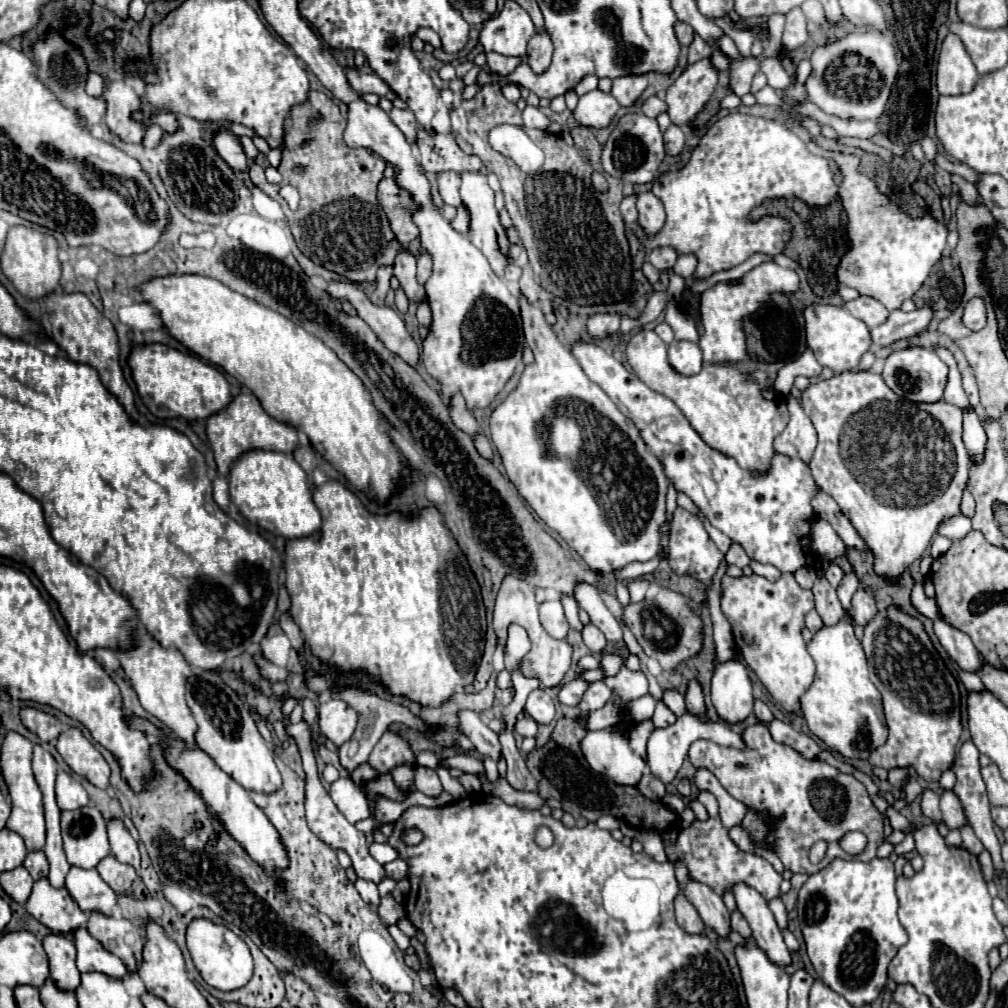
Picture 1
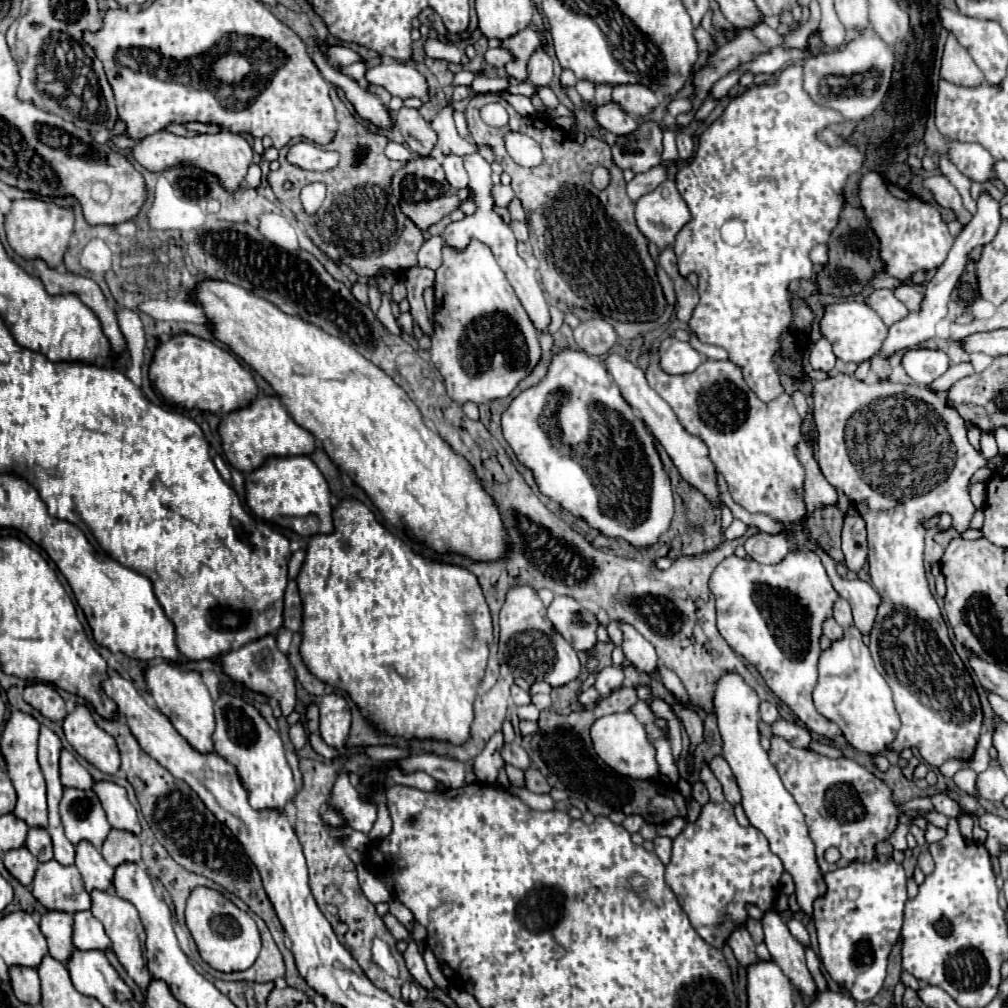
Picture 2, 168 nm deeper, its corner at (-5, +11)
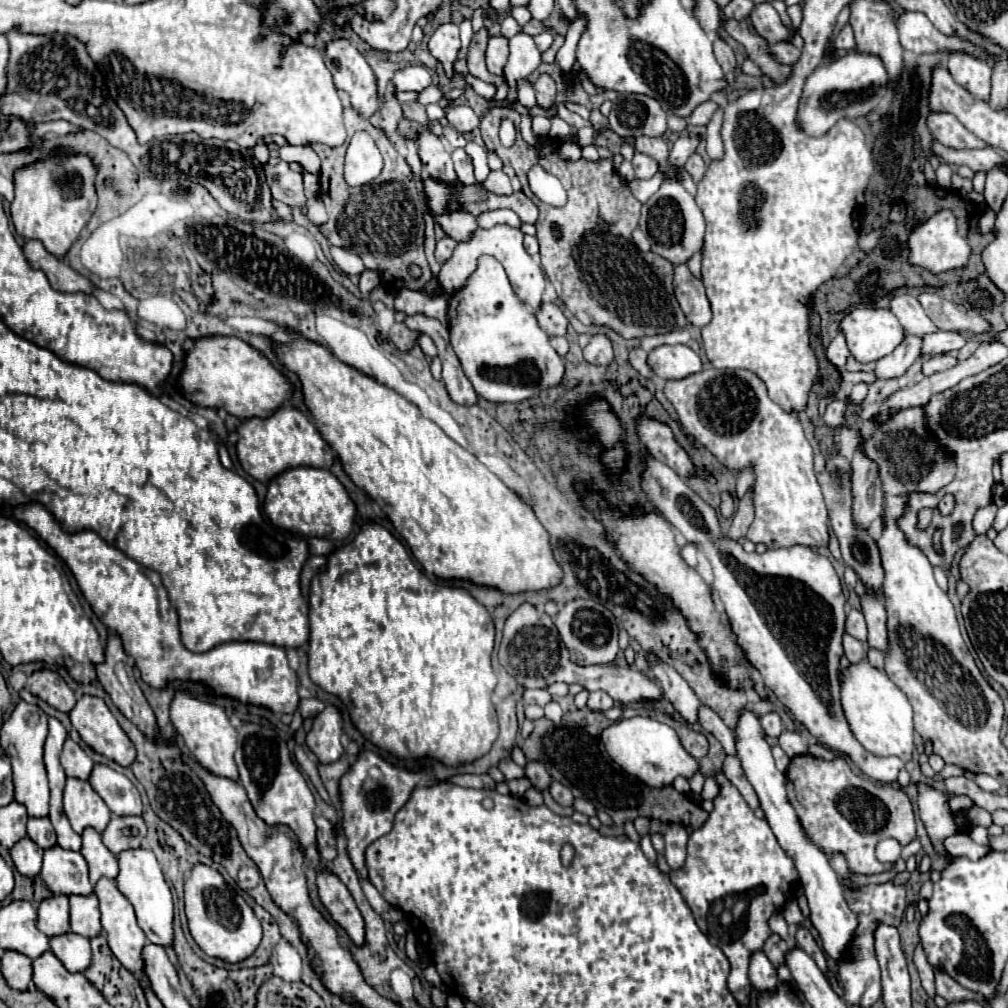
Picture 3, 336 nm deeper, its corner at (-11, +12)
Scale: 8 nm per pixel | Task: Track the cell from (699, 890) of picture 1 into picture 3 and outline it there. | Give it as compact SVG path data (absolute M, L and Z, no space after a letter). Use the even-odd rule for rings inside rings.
M761 950L753 952L753 956L749 960L749 980L757 992L775 988L775 984L779 984L775 966L769 962L769 958Z

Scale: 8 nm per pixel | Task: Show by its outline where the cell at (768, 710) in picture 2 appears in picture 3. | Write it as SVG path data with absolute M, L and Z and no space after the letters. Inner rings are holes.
M769 712L769 714L763 714L761 716L761 726L763 726L763 732L767 736L779 736L781 730L783 730L783 722L779 718L777 712Z

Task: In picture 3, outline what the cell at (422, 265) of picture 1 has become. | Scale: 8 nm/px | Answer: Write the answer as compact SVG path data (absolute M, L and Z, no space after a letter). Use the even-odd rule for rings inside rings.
M445 236L443 240L439 240L439 242L437 242L437 248L435 248L435 260L437 260L439 264L445 264L445 262L449 260L455 244L457 244L457 240L453 240L453 238L449 238L449 236Z

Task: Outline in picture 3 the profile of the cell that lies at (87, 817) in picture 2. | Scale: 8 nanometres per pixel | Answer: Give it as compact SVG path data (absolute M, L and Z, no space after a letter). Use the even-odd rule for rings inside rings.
M67 778L63 804L71 828L77 834L83 834L85 828L95 828L101 834L111 820L111 810L107 804L103 804L101 796L95 796L95 790L89 782Z

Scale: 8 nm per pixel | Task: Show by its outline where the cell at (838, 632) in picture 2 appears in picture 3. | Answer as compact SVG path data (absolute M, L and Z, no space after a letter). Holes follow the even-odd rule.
M847 632L843 634L843 648L845 648L845 656L849 662L859 662L867 652L867 646L863 642L855 640L853 636L849 636Z

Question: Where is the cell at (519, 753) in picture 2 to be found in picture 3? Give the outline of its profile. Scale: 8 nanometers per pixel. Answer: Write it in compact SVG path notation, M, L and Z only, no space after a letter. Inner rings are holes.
M527 762L525 766L525 776L531 780L531 784L537 788L537 790L545 790L547 784L551 784L551 776L547 774L547 770L543 768L541 762Z

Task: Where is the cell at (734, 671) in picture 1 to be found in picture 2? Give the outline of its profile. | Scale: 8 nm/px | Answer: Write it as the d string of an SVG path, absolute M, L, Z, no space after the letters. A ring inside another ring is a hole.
M727 673L721 677L717 691L715 691L715 715L719 721L719 731L723 737L723 757L727 759L741 795L743 795L743 809L753 827L757 827L771 845L771 851L781 859L785 871L795 881L795 895L797 903L805 915L813 915L813 901L825 893L823 873L817 865L815 845L809 837L805 819L801 809L797 807L795 799L783 787L775 767L771 765L765 749L761 747L759 739L759 697L757 693L735 673Z

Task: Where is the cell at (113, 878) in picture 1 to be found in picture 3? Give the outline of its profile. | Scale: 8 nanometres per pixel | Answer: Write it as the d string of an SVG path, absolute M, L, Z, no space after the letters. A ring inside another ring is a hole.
M113 816L103 832L103 844L111 854L119 856L125 850L139 848L147 828L141 816Z

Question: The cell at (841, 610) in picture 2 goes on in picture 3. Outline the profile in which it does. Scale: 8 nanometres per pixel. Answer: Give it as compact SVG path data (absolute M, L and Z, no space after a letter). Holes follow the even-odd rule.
M851 608L847 614L847 622L845 622L845 630L855 636L857 640L865 642L867 640L867 626L865 626L865 618L857 608Z

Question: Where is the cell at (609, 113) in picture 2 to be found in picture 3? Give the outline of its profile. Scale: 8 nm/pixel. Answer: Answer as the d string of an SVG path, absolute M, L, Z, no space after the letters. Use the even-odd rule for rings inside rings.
M635 136L633 138L633 146L637 152L649 154L659 162L659 168L669 172L667 180L675 180L677 178L677 170L669 170L667 168L667 156L669 156L669 146L665 140L661 138L651 138L651 136Z

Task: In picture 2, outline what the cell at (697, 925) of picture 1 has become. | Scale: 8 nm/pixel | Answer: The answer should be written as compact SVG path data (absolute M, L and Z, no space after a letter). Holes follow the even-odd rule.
M703 763L701 781L709 791L709 803L703 807L695 823L673 839L671 863L665 869L665 881L677 895L679 905L687 913L693 929L721 949L737 925L747 921L747 903L757 905L761 911L775 907L779 879L783 873L781 859L771 853L769 841L759 829L741 827L733 815L733 805L725 801L721 783L715 779L707 763Z

